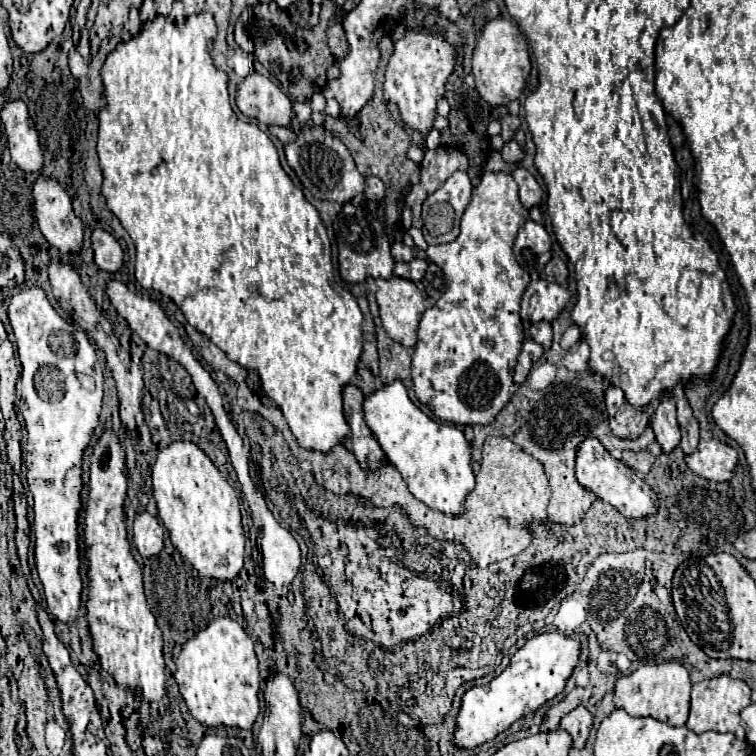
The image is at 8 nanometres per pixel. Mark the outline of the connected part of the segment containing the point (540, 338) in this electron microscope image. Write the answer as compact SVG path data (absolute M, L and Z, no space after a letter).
M533 322L531 330L529 330L529 336L535 342L539 342L544 350L548 350L553 340L552 326L549 322Z

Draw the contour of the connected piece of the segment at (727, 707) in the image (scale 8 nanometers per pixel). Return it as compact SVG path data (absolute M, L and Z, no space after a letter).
M729 674L697 682L693 684L693 692L691 692L691 712L689 712L687 728L697 734L713 730L713 732L733 732L737 738L745 738L739 712L749 704L751 704L751 688L743 680L735 680Z

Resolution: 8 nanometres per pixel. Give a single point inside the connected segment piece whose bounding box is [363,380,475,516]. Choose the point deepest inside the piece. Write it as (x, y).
(433, 457)

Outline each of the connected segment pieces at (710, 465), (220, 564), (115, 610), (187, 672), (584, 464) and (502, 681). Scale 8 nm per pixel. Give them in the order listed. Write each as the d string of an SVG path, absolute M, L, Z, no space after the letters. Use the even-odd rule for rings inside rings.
M701 440L697 450L685 456L685 464L707 480L727 482L735 474L737 452L719 440Z
M173 442L163 448L153 466L153 496L159 508L159 518L163 520L173 546L179 554L203 576L209 580L229 582L237 578L237 570L243 570L243 552L245 552L245 532L241 524L239 498L205 452L193 442Z
M111 430L103 432L97 446L91 454L91 476L89 476L89 504L85 516L85 538L87 538L87 558L89 558L89 600L87 600L87 620L89 630L93 634L93 650L101 658L101 666L109 672L117 684L127 688L137 688L141 698L151 704L153 714L161 714L167 706L167 676L165 676L165 660L163 660L163 638L161 630L155 624L155 616L147 608L143 594L143 574L141 566L135 562L129 542L127 530L123 524L123 500L127 492L125 478L125 452L121 444L115 440Z
M215 618L205 630L183 644L175 678L181 696L203 726L233 726L251 730L259 716L259 662L253 640L231 618Z
M585 438L579 444L575 460L575 476L583 488L591 490L595 496L617 508L627 518L643 518L657 512L659 506L657 494L629 466L625 466L621 460L615 460L597 438Z
M537 634L519 648L509 666L485 686L469 688L461 698L461 708L455 720L453 744L463 750L473 750L491 742L519 718L533 714L547 700L563 692L573 668L579 660L579 642L563 634Z

